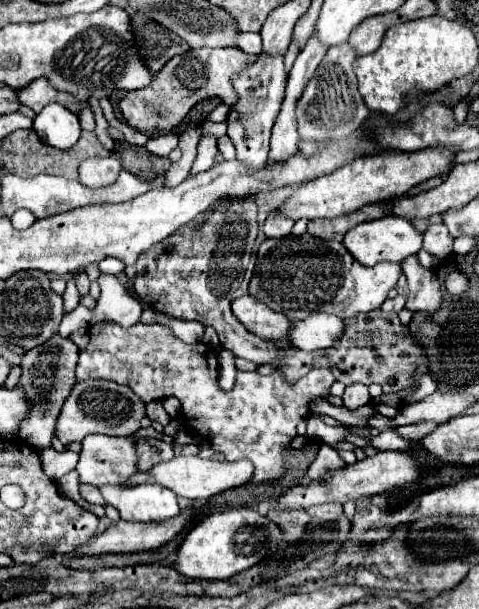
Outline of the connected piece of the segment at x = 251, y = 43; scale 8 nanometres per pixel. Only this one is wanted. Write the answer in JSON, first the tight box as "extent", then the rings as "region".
{"extent":[236,34,262,54],"region":[[[240,34],[236,40],[236,46],[248,54],[260,54],[262,52],[262,42],[260,34]]]}

